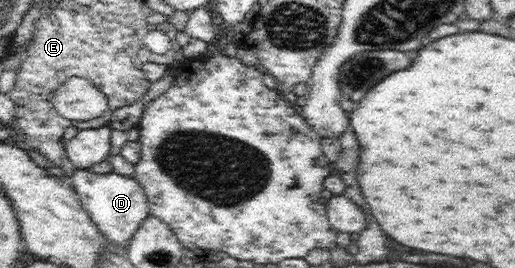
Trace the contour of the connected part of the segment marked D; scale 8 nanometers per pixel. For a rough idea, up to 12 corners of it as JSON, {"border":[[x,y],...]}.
{"border":[[74,169],[77,199],[118,252],[149,216],[144,189]]}

